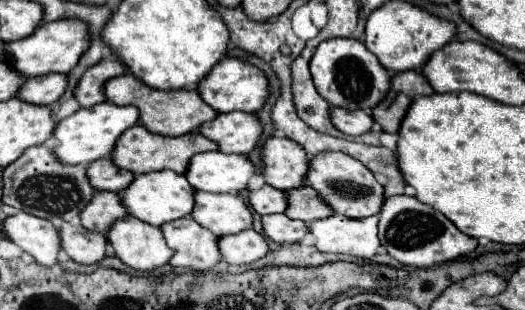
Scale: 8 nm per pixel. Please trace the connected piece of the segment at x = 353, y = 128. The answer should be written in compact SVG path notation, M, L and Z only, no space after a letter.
M332 108L330 112L330 118L334 122L334 126L348 134L348 136L360 136L360 134L366 134L372 130L372 124L374 124L374 118L372 114L368 114L366 110L342 110L342 108Z

